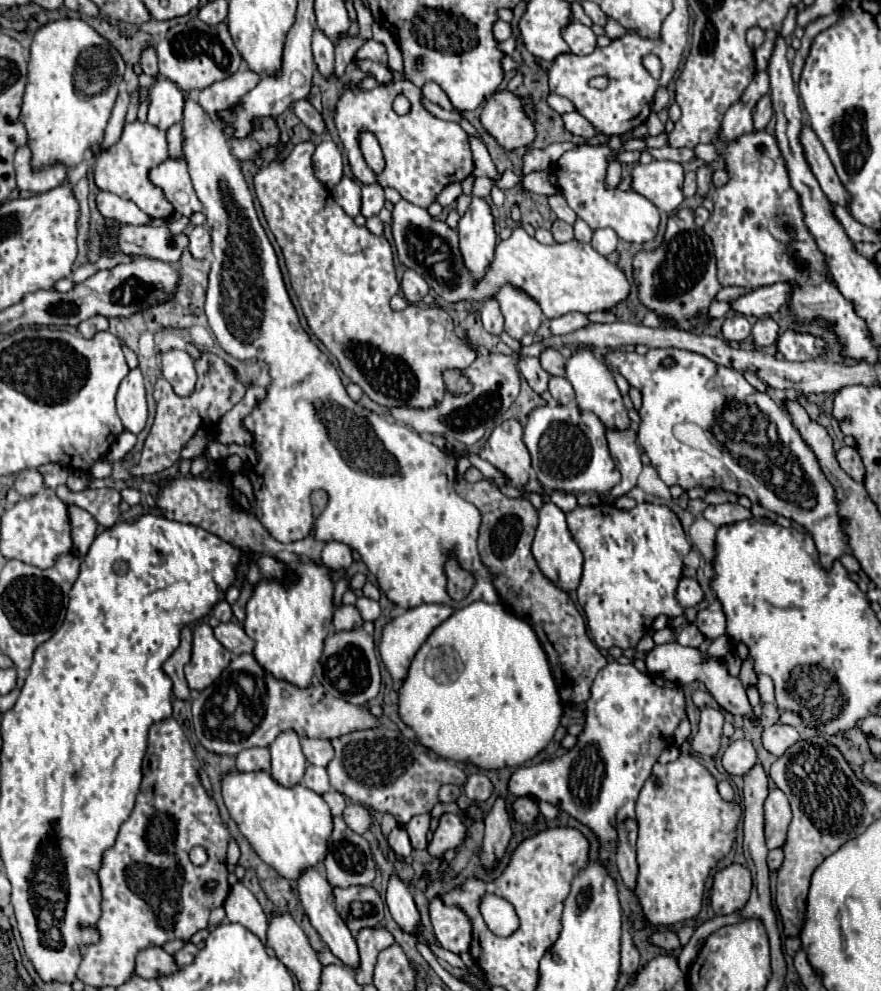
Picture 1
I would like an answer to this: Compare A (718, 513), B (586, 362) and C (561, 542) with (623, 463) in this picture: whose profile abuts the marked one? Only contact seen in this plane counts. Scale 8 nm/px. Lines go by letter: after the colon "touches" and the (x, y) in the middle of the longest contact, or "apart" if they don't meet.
A: apart
B: touches (618, 429)
C: apart

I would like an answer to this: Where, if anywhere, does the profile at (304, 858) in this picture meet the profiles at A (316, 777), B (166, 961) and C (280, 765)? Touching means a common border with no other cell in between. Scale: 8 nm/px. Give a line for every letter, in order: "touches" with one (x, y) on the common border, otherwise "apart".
A: touches (311, 789)
B: apart
C: touches (280, 784)

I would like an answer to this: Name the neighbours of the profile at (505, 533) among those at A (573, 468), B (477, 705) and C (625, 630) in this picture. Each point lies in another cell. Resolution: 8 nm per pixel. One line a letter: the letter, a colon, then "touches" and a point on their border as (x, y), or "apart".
A: apart
B: touches (540, 645)
C: touches (585, 624)

